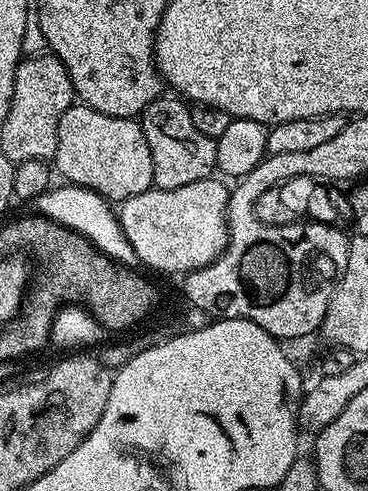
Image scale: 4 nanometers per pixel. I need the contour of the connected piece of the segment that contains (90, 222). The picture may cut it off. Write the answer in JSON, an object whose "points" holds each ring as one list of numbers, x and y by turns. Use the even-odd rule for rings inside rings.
{"points":[[60,184,50,187,50,190,37,196,27,204,28,211,33,214,43,215,63,224,69,230,77,231,88,239,97,250,111,256,116,262,122,263,129,269,136,269,140,262,132,248,127,234,123,232,120,219,108,199,91,189,72,184],[113,209,113,210,112,210]]}

